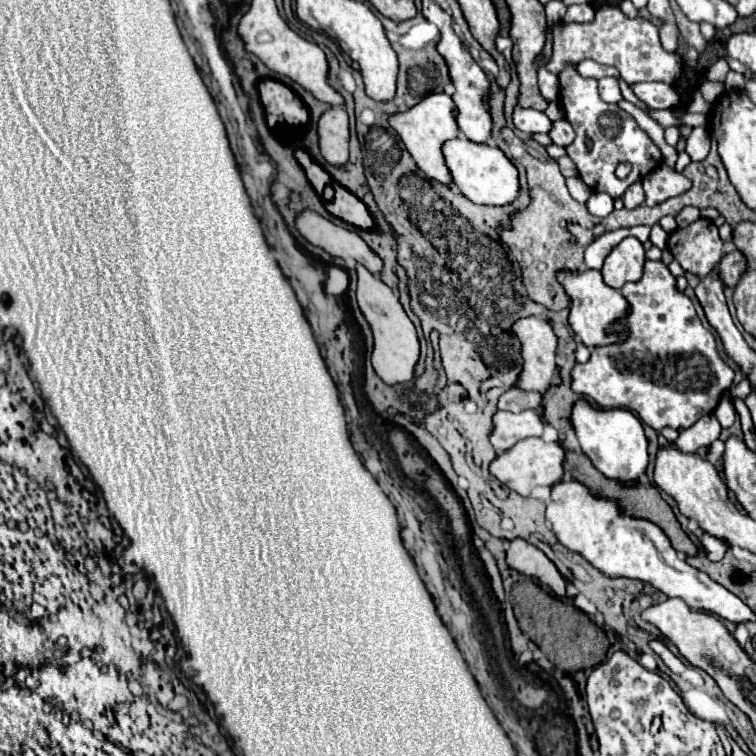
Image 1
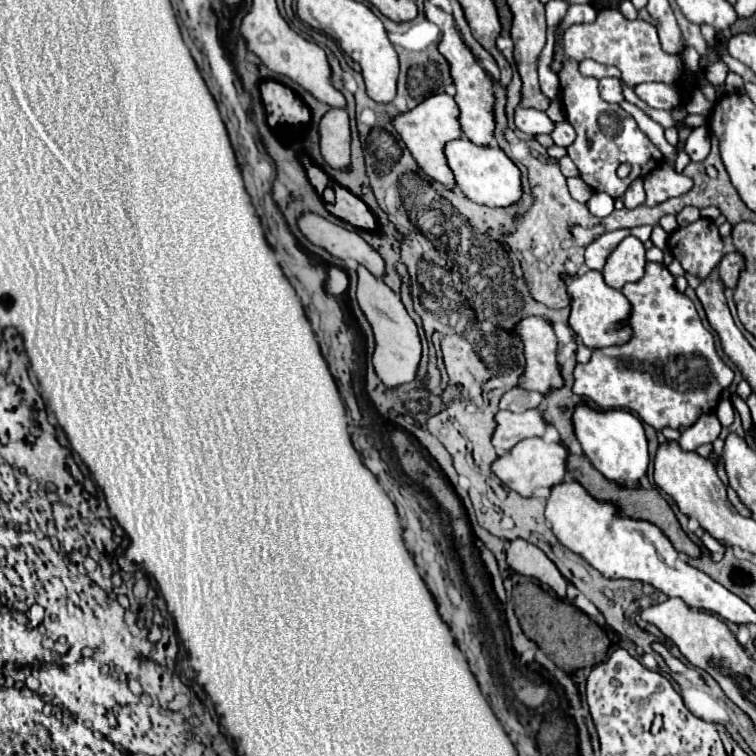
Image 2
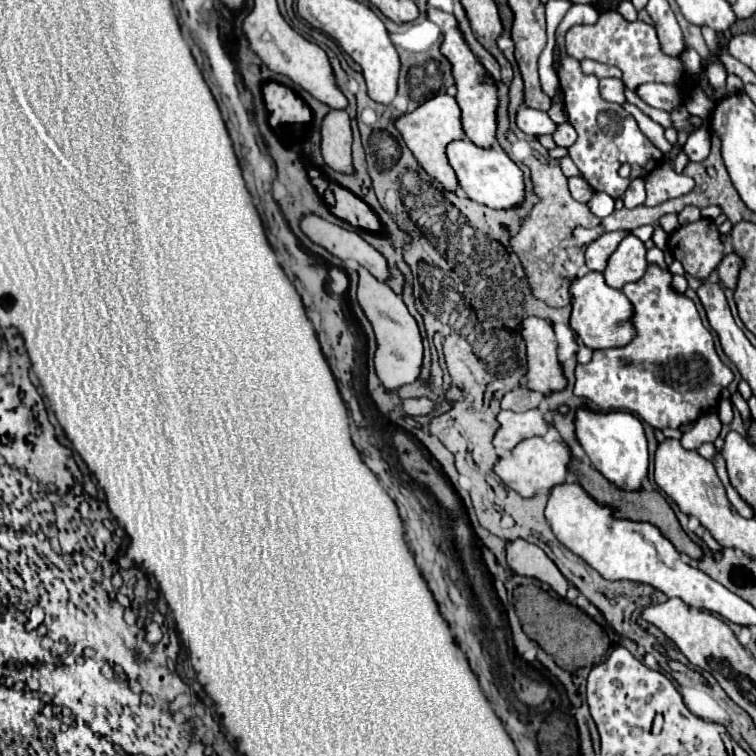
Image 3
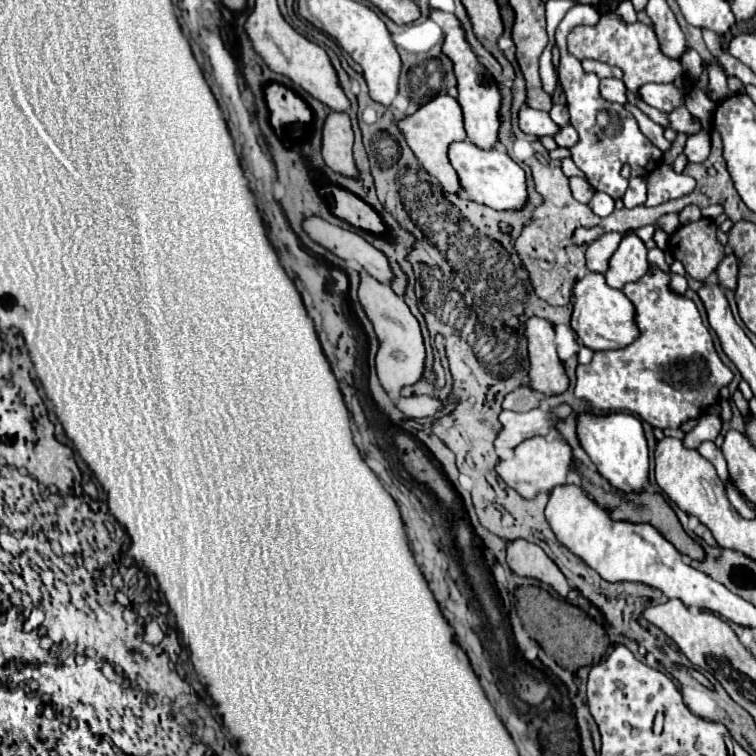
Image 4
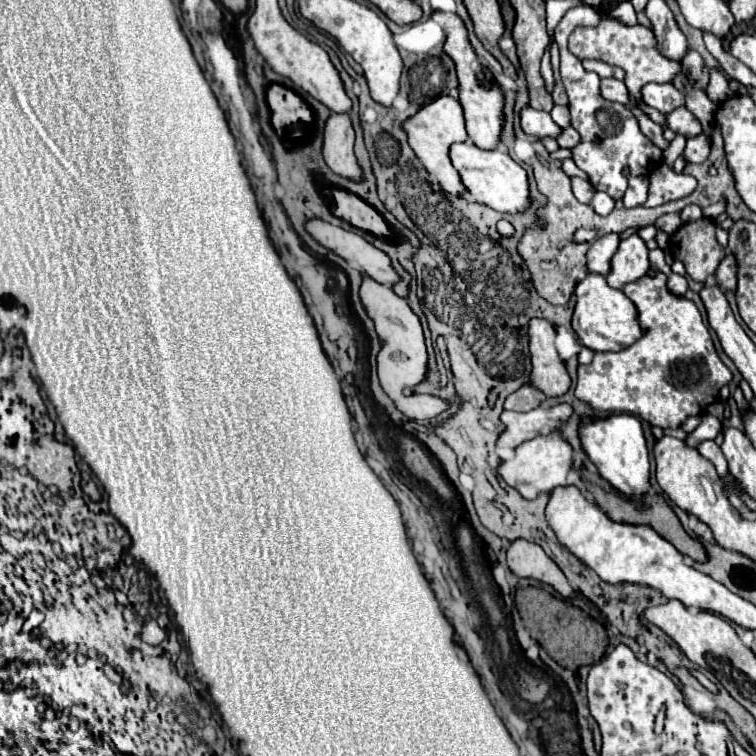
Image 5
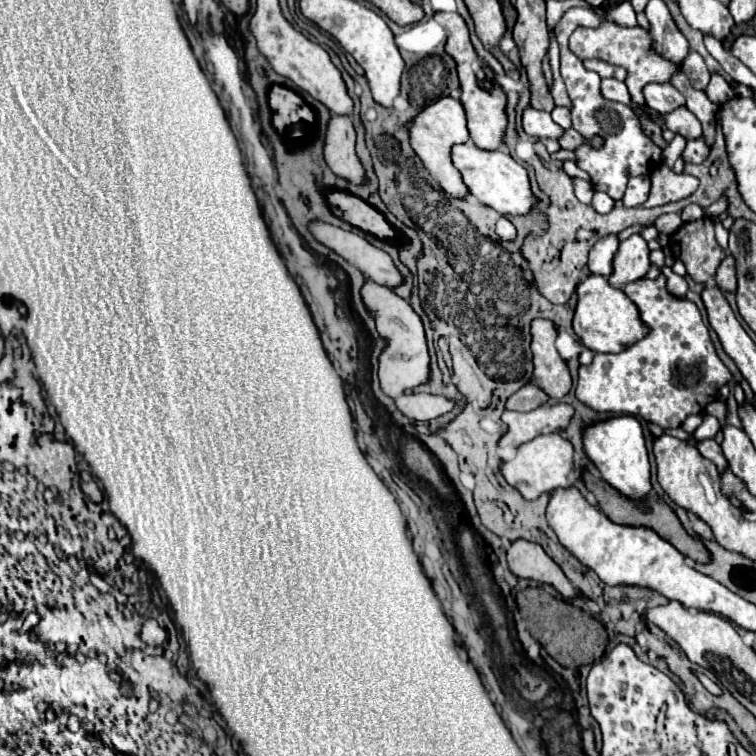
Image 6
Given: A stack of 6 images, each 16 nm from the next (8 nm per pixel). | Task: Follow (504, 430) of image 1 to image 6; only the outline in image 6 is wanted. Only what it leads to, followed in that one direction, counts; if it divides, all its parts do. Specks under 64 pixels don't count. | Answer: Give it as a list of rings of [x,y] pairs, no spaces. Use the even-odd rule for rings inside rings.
[[[564,402],[552,406],[540,406],[530,412],[506,410],[502,414],[502,420],[508,424],[508,432],[500,438],[498,456],[502,460],[510,460],[516,454],[518,446],[522,446],[524,442],[530,442],[542,434],[566,430],[572,416],[574,408]]]

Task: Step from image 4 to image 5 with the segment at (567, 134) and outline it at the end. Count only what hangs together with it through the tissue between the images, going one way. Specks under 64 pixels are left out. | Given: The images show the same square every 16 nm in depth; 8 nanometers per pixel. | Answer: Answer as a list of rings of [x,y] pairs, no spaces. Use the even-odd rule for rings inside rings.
[[[570,126],[570,128],[564,128],[564,132],[556,138],[558,140],[558,144],[562,146],[562,148],[568,148],[568,150],[572,150],[574,146],[578,146],[580,142],[582,142],[582,138],[580,138],[580,134]]]

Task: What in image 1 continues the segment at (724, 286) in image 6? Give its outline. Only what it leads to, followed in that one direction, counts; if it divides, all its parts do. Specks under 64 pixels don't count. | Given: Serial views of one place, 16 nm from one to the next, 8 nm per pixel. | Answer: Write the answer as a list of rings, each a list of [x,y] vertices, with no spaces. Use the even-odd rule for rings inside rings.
[[[738,250],[726,254],[720,260],[720,266],[718,266],[718,274],[720,274],[720,280],[724,282],[724,286],[736,288],[736,284],[740,280],[740,274],[744,272],[744,268],[746,268],[746,258]]]

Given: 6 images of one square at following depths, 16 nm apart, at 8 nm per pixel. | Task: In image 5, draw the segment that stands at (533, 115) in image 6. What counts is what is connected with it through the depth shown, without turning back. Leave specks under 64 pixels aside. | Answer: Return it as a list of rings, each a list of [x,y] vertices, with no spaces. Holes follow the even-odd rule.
[[[530,106],[522,110],[522,130],[540,140],[542,138],[558,138],[562,134],[562,128],[558,124],[554,124],[554,120],[550,118],[548,112],[540,112]]]

